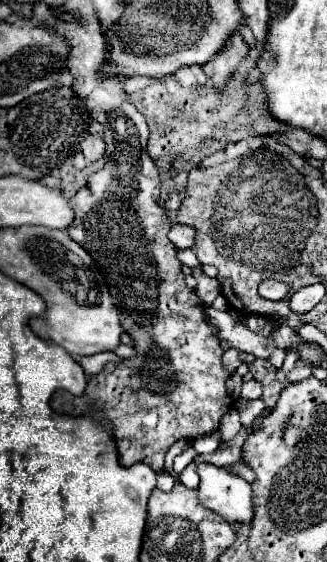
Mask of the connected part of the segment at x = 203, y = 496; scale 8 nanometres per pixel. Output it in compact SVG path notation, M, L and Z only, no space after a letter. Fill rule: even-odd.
M199 463L195 471L201 479L197 497L203 507L215 511L231 525L253 519L251 485L245 479L211 463Z

